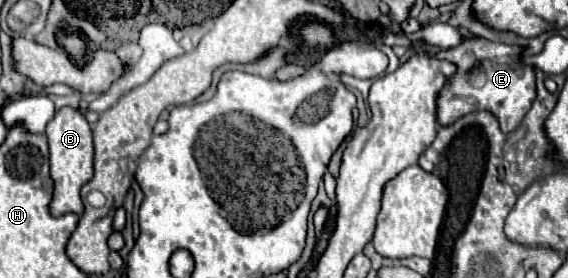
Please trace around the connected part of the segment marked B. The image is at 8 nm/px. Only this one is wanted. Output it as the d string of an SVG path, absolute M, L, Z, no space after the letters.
M64 106L56 110L54 118L48 122L46 136L50 144L50 174L54 180L54 200L50 204L50 212L52 216L60 216L66 212L82 214L84 204L80 200L80 188L92 178L92 158L94 158L92 128L78 108Z

